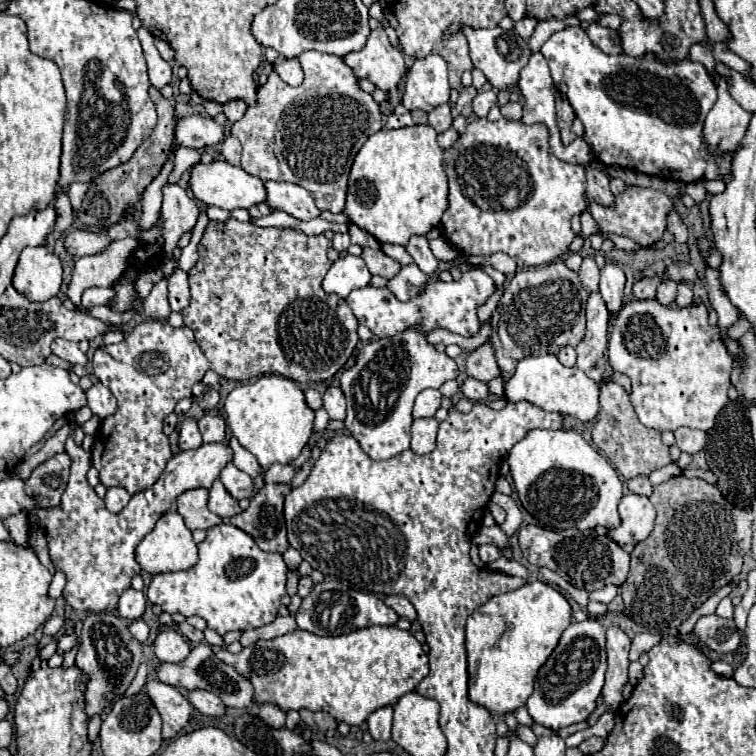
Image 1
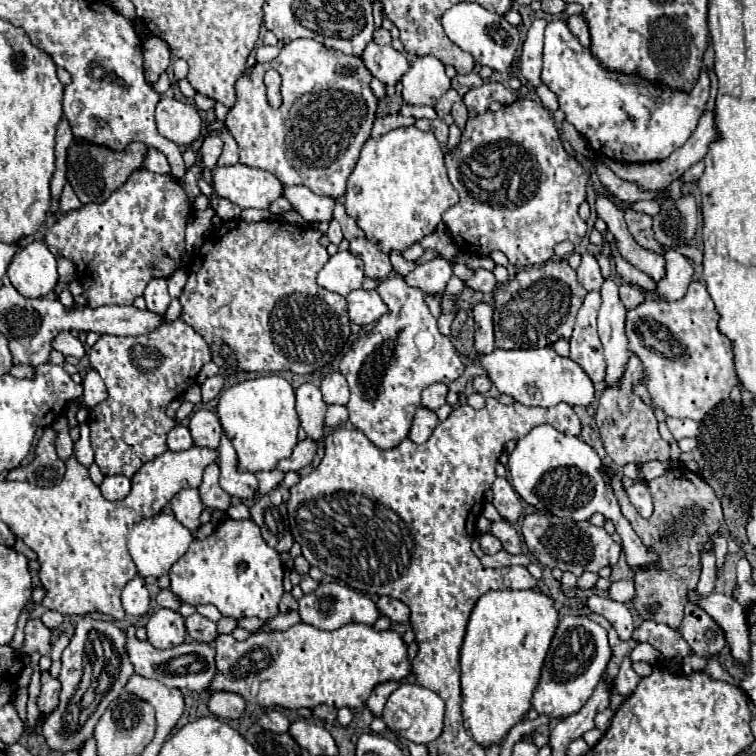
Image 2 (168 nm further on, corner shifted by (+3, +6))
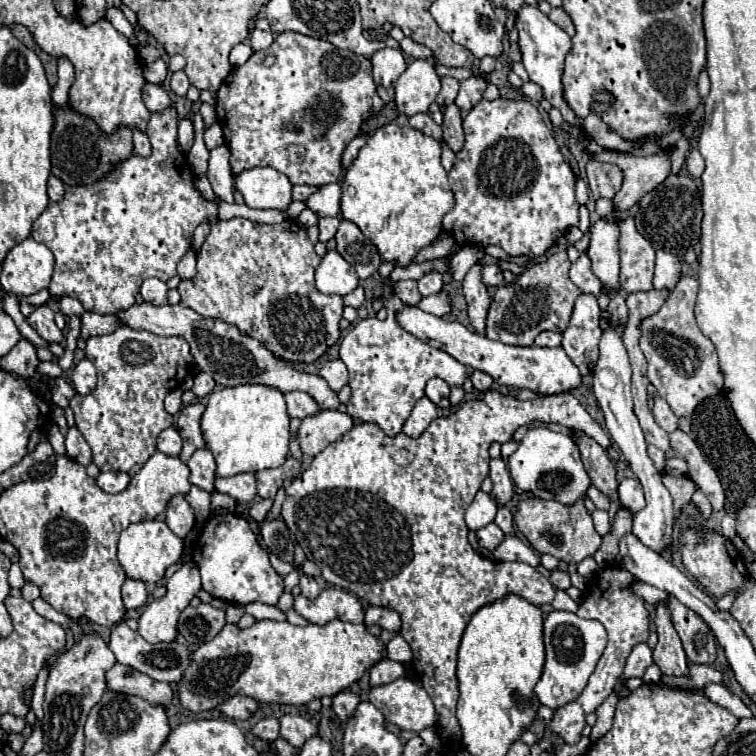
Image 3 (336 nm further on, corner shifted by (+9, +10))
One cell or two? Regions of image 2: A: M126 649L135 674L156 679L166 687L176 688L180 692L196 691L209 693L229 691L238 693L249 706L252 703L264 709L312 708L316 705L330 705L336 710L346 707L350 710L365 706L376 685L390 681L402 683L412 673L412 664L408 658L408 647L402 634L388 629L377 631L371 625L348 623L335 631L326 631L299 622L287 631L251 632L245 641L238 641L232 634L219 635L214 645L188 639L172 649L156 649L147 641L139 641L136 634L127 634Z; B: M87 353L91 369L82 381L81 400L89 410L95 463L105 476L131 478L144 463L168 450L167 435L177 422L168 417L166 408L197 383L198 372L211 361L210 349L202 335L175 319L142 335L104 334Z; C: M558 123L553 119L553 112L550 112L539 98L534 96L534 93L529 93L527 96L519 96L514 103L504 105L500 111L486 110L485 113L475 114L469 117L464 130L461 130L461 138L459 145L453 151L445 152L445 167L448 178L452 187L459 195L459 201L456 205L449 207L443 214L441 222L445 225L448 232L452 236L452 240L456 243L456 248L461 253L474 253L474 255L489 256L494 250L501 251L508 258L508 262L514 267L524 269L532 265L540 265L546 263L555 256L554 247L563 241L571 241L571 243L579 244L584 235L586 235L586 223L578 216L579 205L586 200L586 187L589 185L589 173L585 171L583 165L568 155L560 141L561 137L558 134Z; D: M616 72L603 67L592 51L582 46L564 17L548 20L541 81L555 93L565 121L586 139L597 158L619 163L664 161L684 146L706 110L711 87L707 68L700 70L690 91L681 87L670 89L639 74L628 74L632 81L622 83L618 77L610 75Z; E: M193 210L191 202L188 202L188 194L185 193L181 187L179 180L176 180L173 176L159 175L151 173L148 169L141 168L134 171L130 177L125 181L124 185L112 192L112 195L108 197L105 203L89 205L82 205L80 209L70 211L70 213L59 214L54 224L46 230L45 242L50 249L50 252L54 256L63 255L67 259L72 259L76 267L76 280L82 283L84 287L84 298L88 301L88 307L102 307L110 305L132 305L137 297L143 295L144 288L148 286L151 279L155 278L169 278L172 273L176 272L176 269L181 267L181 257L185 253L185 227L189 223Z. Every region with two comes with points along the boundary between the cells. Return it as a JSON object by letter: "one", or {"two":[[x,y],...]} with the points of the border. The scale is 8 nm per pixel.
{"A":{"two":[[214,645],[216,673],[206,690],[207,692]]},"B":{"two":[[91,369],[93,368],[99,374],[107,394],[89,410]]},"C":"one","D":"one","E":"one"}

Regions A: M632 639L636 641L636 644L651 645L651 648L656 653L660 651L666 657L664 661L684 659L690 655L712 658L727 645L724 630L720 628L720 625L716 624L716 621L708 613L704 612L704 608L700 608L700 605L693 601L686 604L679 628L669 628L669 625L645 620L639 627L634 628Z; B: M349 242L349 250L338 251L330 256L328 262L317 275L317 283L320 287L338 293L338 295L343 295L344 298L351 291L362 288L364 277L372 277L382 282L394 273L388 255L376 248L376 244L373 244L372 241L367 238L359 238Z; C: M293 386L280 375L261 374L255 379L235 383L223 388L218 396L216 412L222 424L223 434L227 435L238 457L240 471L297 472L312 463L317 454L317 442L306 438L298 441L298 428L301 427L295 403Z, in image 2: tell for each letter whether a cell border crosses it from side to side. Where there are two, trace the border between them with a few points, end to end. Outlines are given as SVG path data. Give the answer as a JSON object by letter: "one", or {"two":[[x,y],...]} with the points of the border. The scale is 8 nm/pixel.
{"A":{"two":[[679,627],[682,637],[691,648],[693,654]]},"B":{"two":[[349,249],[362,261],[365,276]]},"C":{"two":[[298,441],[291,453],[276,464],[275,469]]}}

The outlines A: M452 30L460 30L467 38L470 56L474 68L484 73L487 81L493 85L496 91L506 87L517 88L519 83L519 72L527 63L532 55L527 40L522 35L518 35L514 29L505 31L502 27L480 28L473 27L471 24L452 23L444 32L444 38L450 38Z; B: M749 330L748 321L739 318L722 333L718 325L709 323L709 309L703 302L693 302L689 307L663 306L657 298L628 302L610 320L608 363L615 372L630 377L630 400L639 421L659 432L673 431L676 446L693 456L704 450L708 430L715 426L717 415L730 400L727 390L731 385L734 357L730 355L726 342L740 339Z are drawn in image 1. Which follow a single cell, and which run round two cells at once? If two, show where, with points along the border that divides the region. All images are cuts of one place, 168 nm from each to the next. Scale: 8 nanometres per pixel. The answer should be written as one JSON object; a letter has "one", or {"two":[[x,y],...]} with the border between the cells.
{"A":"one","B":{"two":[[673,431],[678,426],[690,426],[699,428],[706,433]]}}

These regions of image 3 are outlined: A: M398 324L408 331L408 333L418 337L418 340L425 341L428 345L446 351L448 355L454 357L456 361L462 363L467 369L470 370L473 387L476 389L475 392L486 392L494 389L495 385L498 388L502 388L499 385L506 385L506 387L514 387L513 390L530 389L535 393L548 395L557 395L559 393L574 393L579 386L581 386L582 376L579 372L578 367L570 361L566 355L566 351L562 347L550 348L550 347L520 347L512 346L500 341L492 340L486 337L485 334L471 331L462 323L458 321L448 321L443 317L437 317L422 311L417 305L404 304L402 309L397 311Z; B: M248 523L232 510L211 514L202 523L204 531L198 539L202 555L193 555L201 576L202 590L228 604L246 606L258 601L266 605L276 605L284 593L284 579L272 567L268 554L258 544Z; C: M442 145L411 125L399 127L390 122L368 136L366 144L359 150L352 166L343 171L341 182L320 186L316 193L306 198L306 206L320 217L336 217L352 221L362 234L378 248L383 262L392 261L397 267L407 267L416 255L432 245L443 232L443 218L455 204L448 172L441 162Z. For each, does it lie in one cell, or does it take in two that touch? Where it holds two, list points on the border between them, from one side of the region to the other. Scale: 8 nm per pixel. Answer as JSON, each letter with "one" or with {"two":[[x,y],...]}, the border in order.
{"A":{"two":[[470,371],[473,369],[483,370],[495,384]]},"B":"one","C":{"two":[[341,182],[340,199],[341,215]]}}

